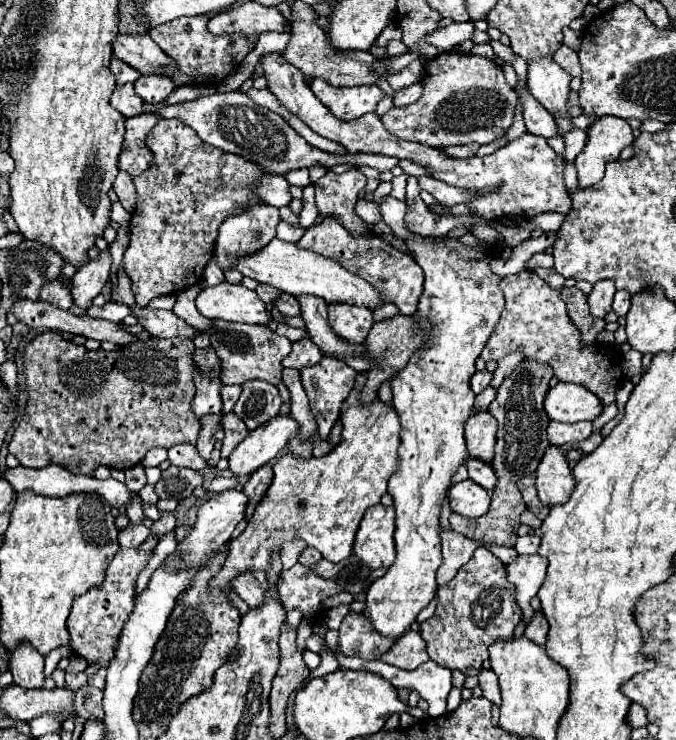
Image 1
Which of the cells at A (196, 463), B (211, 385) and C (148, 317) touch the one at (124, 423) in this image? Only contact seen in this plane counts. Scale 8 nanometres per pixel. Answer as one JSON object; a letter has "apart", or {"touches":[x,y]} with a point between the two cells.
{"A":{"touches":[180,444]},"B":{"touches":[193,396]},"C":{"touches":[172,337]}}

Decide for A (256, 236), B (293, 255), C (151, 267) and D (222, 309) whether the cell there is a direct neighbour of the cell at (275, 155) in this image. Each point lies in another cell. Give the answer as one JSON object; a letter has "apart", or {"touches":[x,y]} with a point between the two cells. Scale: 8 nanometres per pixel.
{"A":"apart","B":"apart","C":{"touches":[216,146]},"D":"apart"}

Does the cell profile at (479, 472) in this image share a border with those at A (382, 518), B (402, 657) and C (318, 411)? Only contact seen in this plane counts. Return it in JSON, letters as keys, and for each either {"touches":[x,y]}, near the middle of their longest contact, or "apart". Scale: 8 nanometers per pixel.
{"A":"apart","B":"apart","C":"apart"}

